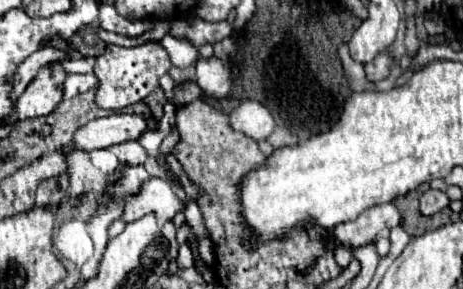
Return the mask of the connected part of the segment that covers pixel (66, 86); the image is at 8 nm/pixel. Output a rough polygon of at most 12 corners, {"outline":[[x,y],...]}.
{"outline":[[93,73],[67,75],[63,99],[71,99],[97,85]]}

